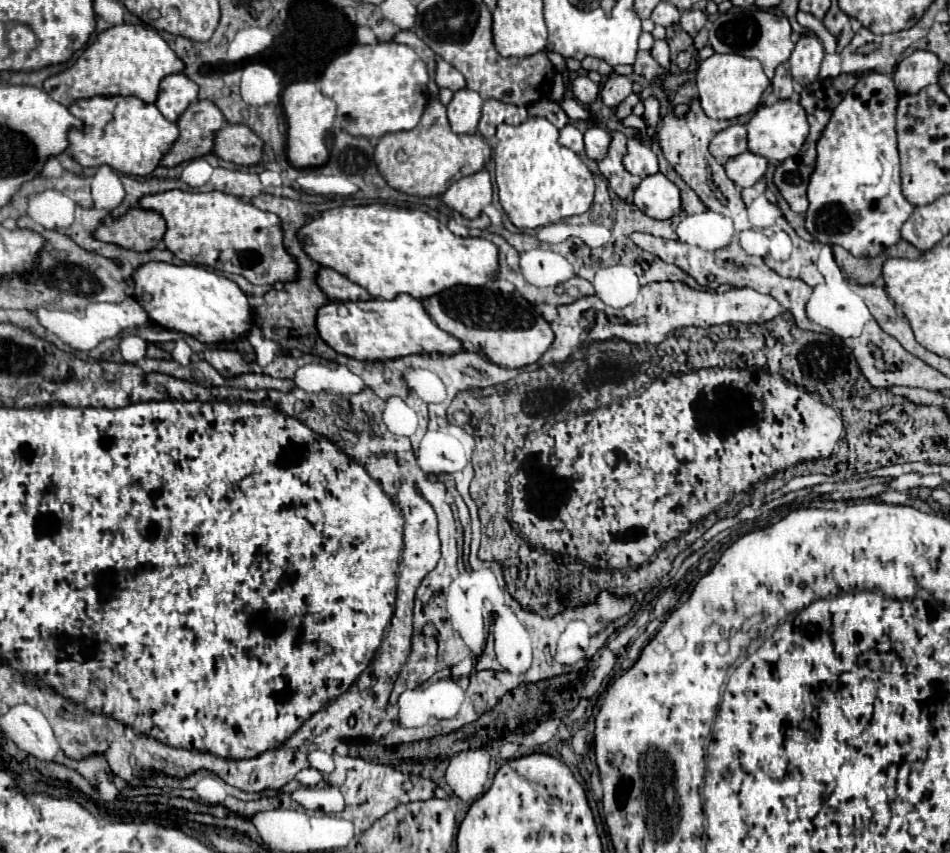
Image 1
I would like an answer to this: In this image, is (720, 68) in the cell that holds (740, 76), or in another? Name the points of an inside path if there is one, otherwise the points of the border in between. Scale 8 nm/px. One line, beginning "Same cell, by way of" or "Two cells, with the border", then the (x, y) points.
Same cell, by way of (729, 66)

